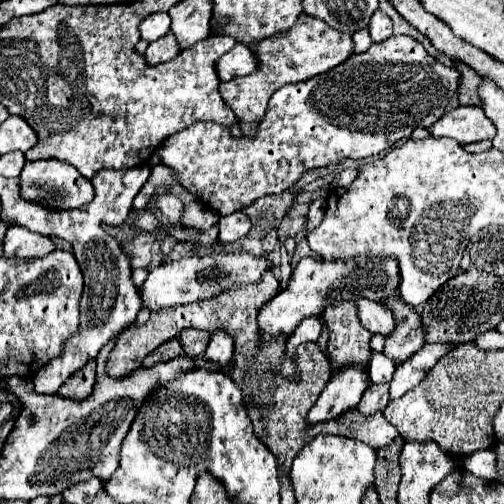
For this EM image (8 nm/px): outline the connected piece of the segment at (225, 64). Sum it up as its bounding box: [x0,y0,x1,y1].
[217,46,259,80]

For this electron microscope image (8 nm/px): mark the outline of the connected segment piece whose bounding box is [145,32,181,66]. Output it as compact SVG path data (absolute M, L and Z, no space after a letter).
M169 32L165 38L149 44L149 48L147 48L147 52L145 52L145 58L147 58L147 62L149 62L151 66L155 66L155 64L161 64L161 62L173 60L173 58L179 54L179 50L181 50L181 48L179 48L175 36Z

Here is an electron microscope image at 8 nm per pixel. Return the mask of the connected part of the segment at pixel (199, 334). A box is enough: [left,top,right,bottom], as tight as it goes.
[179,328,209,356]

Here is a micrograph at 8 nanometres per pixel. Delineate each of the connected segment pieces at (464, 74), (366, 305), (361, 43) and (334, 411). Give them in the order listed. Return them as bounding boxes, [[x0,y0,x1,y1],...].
[[457,64,483,106],[353,296,395,336],[353,28,371,54],[307,364,369,424]]

